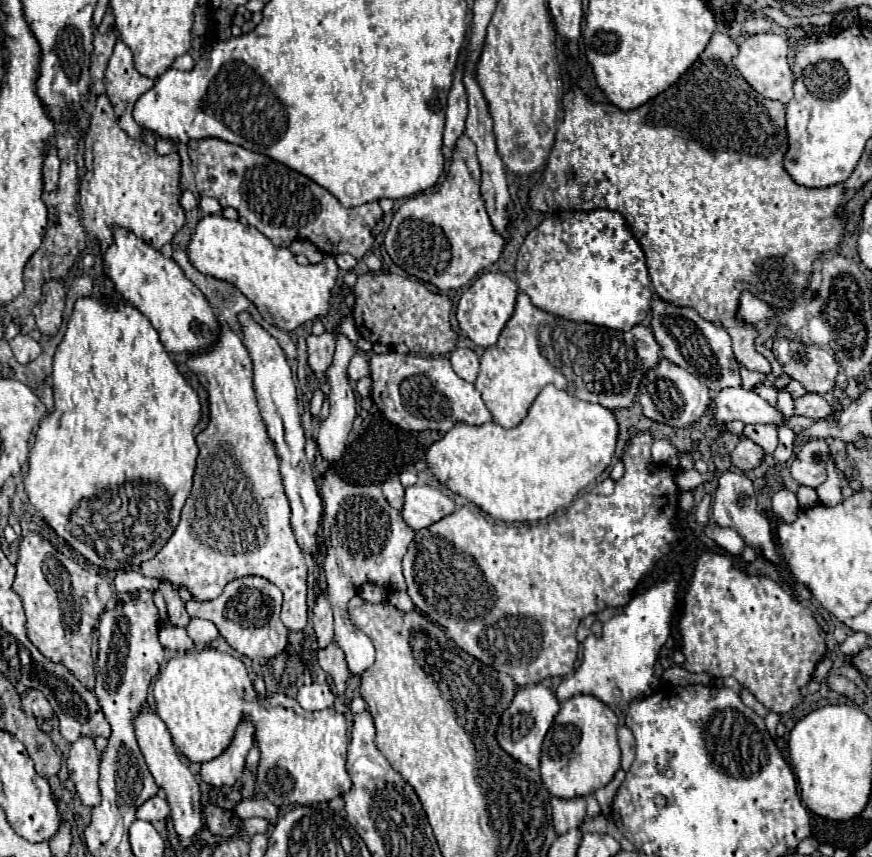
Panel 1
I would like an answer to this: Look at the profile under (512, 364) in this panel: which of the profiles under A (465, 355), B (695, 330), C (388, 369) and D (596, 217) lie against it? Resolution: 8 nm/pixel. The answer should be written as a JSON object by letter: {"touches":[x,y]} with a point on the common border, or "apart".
{"A":{"touches":[478,368]},"B":{"touches":[655,340]},"C":{"touches":[483,401]},"D":{"touches":[574,320]}}

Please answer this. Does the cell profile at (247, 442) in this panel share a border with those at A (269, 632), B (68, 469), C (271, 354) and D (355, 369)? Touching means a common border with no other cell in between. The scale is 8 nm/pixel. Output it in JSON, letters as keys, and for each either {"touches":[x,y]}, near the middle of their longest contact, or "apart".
{"A":{"touches":[257,576]},"B":{"touches":[184,502]},"C":{"touches":[272,443]},"D":"apart"}

